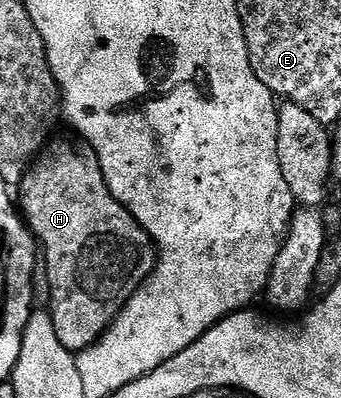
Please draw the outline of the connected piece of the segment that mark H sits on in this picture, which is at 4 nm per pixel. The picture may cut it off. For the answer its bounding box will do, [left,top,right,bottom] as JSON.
[21,139,157,354]

